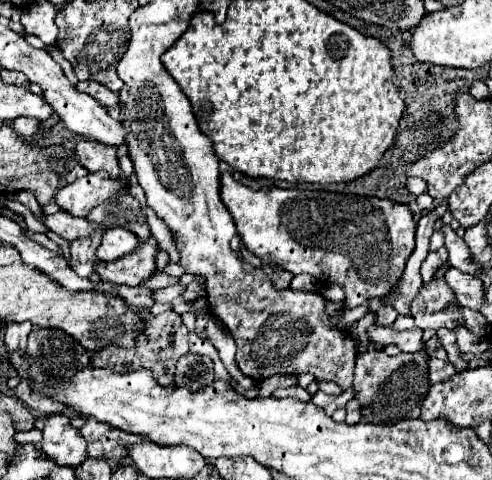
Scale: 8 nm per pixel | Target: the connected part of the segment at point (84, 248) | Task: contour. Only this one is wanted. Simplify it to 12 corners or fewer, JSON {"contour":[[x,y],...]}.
{"contour":[[98,237],[70,243],[70,267],[80,277],[94,273]]}

